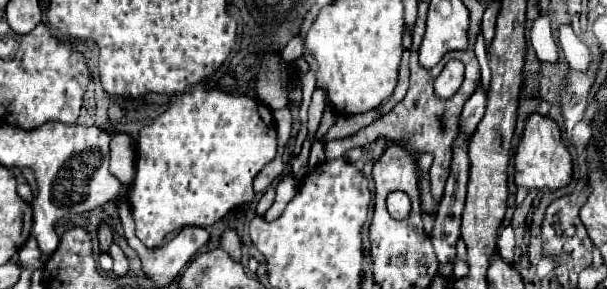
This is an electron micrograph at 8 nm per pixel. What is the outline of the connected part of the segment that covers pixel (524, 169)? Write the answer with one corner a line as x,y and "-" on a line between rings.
531,114
515,156
515,184
527,188
557,190
567,186
571,182
571,176
573,176
573,162
571,154
567,152
567,146
561,140
559,124
547,116

